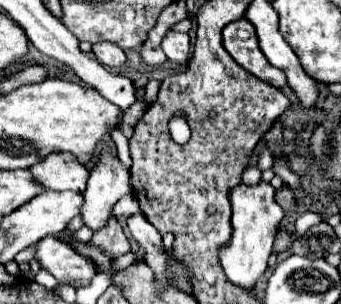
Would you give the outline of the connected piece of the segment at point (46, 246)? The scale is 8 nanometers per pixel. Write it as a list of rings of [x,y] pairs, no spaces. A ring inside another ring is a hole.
[[[46,237],[36,243],[36,261],[42,269],[52,273],[56,279],[74,279],[80,287],[90,285],[96,275],[94,263],[80,253],[76,253],[70,245],[60,243],[56,237]]]

